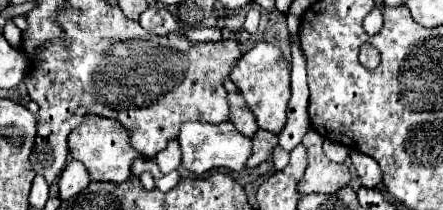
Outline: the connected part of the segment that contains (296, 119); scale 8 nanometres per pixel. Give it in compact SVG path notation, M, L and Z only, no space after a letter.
M297 34L293 36L291 46L293 66L291 66L291 100L287 108L287 124L283 132L279 134L279 146L287 152L291 152L305 136L309 126L307 116L307 100L309 100L309 88L305 78L305 56L301 54L301 46L297 42Z

